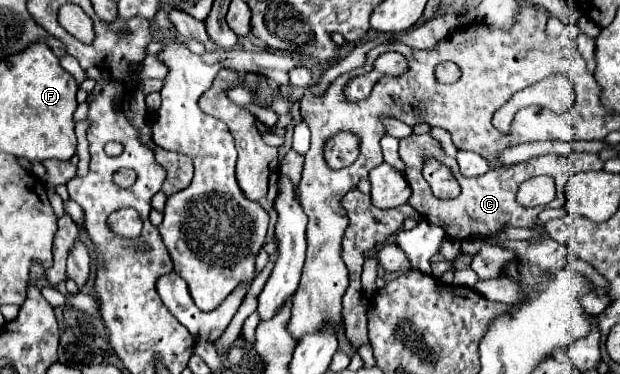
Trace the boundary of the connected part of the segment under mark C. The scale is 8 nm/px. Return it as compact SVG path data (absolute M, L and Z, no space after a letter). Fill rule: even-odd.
M412 134L408 138L400 140L400 160L406 166L406 178L410 182L412 188L412 196L408 200L408 204L412 208L416 208L420 212L420 216L433 224L442 226L450 238L458 238L464 240L468 236L488 236L492 232L500 232L506 226L514 226L514 228L530 228L538 214L544 208L560 208L565 202L564 184L566 180L576 174L576 172L586 172L586 170L602 170L604 168L604 160L598 158L598 154L586 154L586 152L572 152L568 156L556 156L556 154L546 154L540 158L532 158L526 162L518 162L512 166L502 166L502 168L490 168L486 174L476 176L476 178L466 178L458 172L456 168L456 160L446 156L440 142L436 138L432 138L430 134ZM424 156L432 156L438 162L446 164L450 168L450 172L458 178L458 184L462 186L462 192L458 198L454 200L440 200L432 194L428 182L422 176L422 160ZM538 174L548 174L554 178L556 182L556 198L548 204L548 206L538 206L538 208L524 208L516 202L516 192L518 186Z

